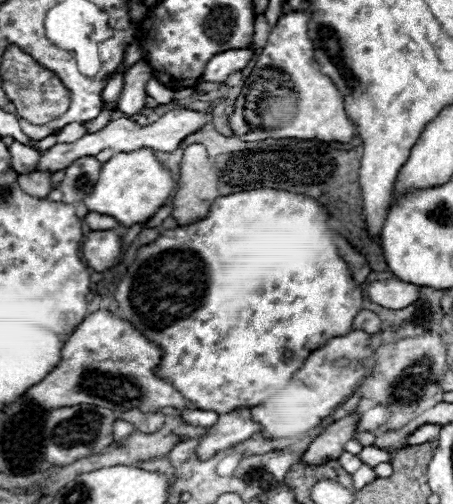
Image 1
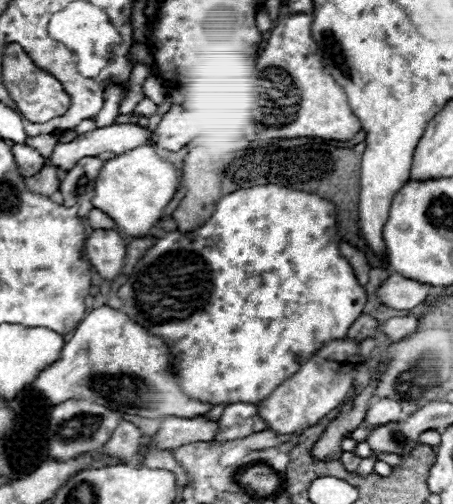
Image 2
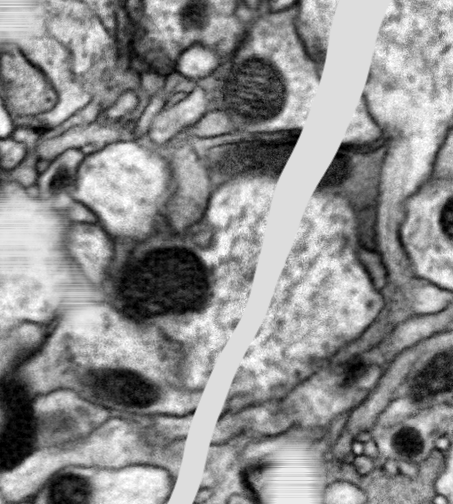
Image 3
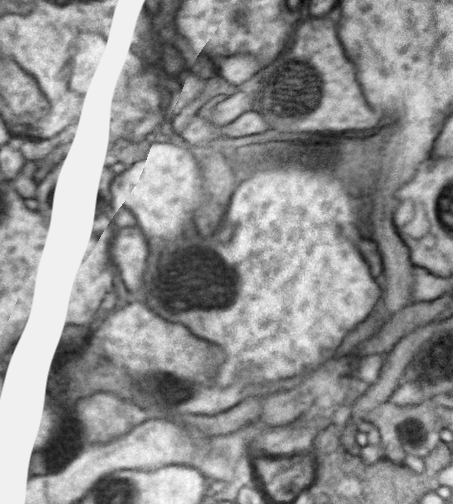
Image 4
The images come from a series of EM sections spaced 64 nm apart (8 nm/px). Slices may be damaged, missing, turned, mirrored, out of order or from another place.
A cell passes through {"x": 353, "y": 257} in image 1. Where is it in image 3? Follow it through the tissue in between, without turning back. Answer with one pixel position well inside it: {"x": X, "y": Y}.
{"x": 374, "y": 262}

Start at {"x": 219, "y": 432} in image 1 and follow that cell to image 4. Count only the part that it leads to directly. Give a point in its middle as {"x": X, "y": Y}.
{"x": 283, "y": 408}

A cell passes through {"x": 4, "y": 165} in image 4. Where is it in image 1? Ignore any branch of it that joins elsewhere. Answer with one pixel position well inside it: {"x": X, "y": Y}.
{"x": 24, "y": 158}

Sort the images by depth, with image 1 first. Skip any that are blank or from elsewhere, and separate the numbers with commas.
1, 2, 3, 4

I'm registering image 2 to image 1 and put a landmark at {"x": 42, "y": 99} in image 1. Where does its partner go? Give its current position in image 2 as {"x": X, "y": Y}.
{"x": 42, "y": 99}

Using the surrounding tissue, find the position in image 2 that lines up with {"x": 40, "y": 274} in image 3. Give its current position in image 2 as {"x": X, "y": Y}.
{"x": 63, "y": 282}

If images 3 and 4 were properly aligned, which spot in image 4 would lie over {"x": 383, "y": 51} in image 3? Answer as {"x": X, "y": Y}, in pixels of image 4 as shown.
{"x": 380, "y": 39}

